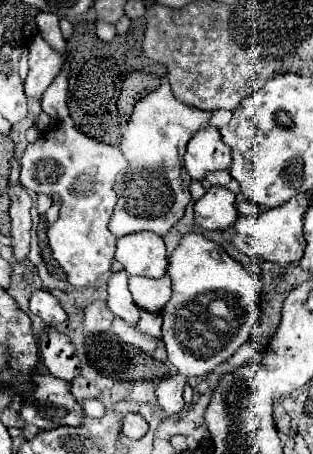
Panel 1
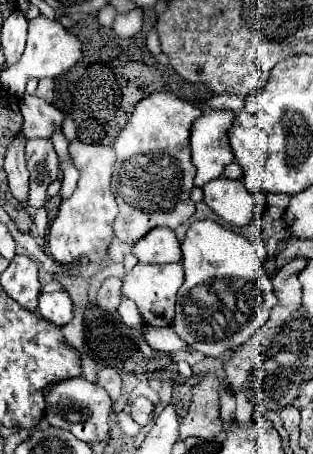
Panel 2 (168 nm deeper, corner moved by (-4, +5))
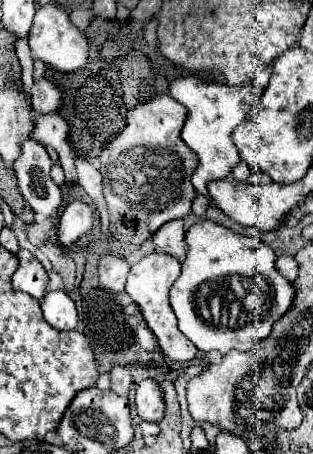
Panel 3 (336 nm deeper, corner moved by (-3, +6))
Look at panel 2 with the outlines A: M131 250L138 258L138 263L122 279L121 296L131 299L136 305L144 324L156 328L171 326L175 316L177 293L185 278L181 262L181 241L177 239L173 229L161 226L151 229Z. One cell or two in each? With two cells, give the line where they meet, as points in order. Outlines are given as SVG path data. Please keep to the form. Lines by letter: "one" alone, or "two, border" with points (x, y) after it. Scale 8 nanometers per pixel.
A: two, border (138, 262), (159, 263), (180, 262)

